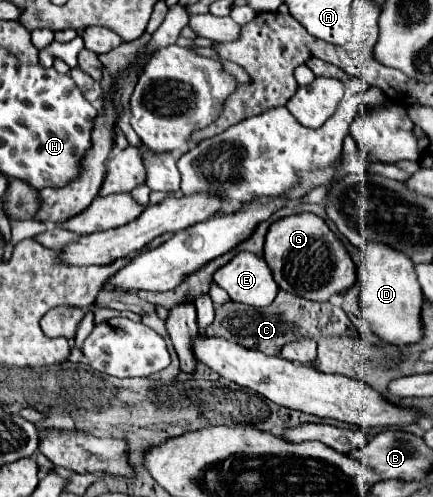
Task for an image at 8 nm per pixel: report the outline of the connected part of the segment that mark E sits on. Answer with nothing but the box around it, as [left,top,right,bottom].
[215,253,279,307]

